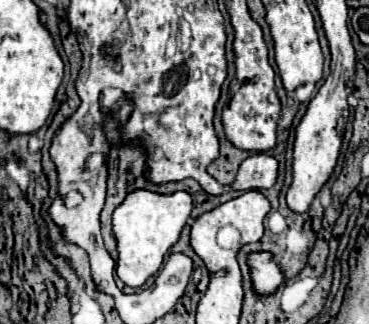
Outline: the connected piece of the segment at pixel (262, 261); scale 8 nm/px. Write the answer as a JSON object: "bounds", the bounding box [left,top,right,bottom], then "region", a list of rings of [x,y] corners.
{"bounds":[249,254,283,294],"region":[[[249,254],[249,266],[253,274],[253,286],[259,294],[271,294],[283,282],[283,274],[277,264],[271,262],[271,254]]]}

